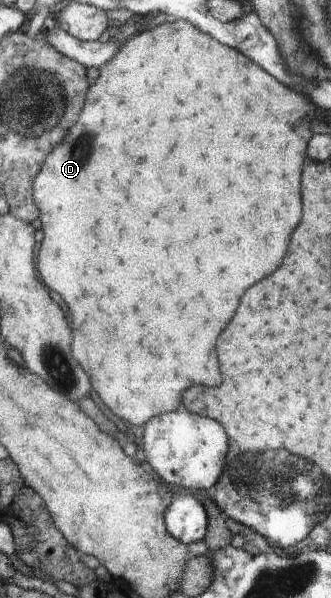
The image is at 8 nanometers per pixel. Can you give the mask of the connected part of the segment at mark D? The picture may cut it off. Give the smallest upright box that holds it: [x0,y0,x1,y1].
[33,20,312,426]

